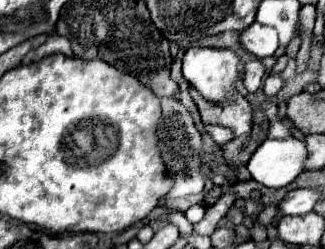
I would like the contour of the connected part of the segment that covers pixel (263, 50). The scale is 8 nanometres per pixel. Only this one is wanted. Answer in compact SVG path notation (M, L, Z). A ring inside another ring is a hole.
M253 22L247 30L241 32L241 44L247 48L255 58L271 58L275 56L279 48L279 36L275 28L261 26L259 22Z

